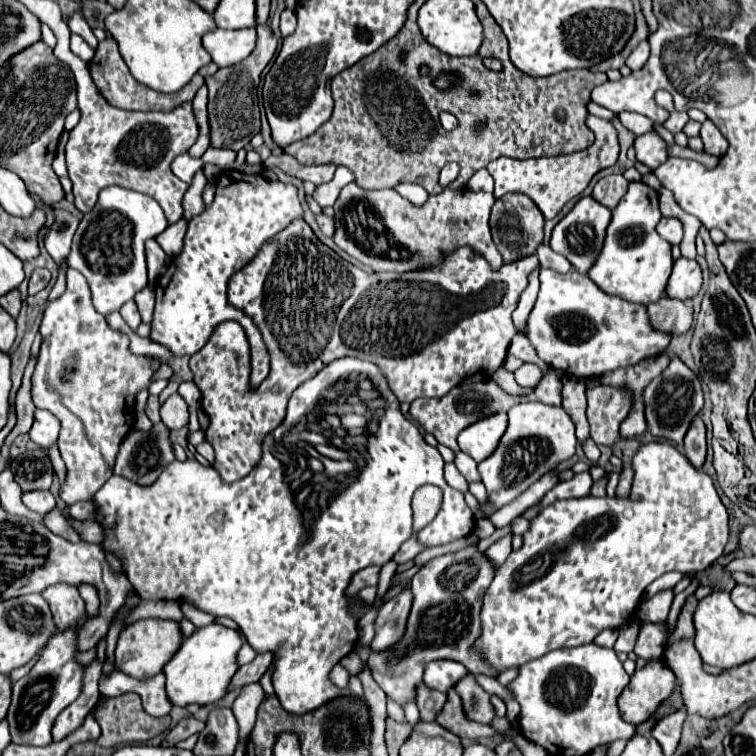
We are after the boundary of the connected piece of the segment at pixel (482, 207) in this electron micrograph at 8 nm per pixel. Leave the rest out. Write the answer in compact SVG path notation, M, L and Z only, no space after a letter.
M355 181L345 185L337 197L335 209L335 235L333 241L351 257L369 265L373 271L413 271L429 267L445 253L455 251L459 245L475 247L493 269L503 265L491 231L489 213L495 197L491 193L473 193L469 189L445 189L439 195L429 195L425 205L413 205L393 189L367 191Z

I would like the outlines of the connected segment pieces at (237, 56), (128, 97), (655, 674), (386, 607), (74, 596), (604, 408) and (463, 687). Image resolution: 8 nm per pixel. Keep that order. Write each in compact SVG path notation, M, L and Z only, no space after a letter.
M253 27L239 29L239 31L225 31L215 29L203 35L201 43L205 51L211 55L211 61L217 67L235 65L237 61L243 61L245 55L249 55L255 47L257 33Z
M105 45L105 49L99 49L93 57L93 61L89 63L89 69L91 69L91 77L93 77L93 83L97 85L97 89L101 91L101 95L117 109L127 109L127 111L171 111L171 109L177 109L179 105L187 103L193 99L193 95L197 93L197 89L203 85L203 77L201 75L193 75L193 81L189 81L189 85L185 85L183 89L179 89L177 93L171 93L171 95L165 95L165 93L157 93L157 91L151 91L149 87L141 85L139 81L135 81L123 61L123 57L119 55L119 63L115 59L115 49L111 49L111 45Z
M649 661L643 669L635 669L629 685L617 699L623 721L639 725L647 721L663 699L675 689L673 671L663 661Z
M403 591L395 595L395 599L389 599L381 605L379 617L375 621L375 639L371 643L371 649L385 649L389 645L395 645L401 639L401 633L405 633L405 621L409 615L409 605L413 601L411 591Z
M51 585L43 597L51 605L57 633L75 627L77 619L85 617L85 601L81 601L79 591L69 585Z
M599 385L587 391L587 419L591 423L591 437L597 445L613 447L619 441L619 425L633 407L633 393L629 389L617 389L611 385Z
M467 673L461 681L457 681L455 691L461 697L463 713L469 721L491 725L495 717L495 707L489 701L489 693L477 683L473 673Z

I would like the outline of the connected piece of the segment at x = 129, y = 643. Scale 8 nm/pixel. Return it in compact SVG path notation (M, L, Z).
M141 619L121 629L117 647L115 647L115 669L135 677L135 679L151 679L161 673L165 661L173 657L175 649L181 645L183 637L179 633L179 623L163 621L163 619Z

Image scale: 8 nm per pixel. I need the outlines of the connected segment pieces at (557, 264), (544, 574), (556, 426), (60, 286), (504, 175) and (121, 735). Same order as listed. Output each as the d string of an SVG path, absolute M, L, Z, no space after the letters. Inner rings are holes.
M549 245L537 247L537 259L539 259L541 267L547 267L547 269L553 269L553 271L559 271L559 273L567 273L567 271L573 269L571 263L567 261L567 257L555 253Z
M653 441L639 447L633 457L633 469L635 479L629 497L563 499L543 507L529 521L521 549L509 555L485 593L481 611L483 633L475 647L481 649L489 665L505 671L555 649L591 643L603 629L625 625L633 617L645 587L657 577L669 571L705 571L721 557L729 535L727 509L711 477L689 465L689 459L667 441Z
M527 401L511 407L507 415L509 415L509 425L497 449L477 465L481 473L481 481L491 497L491 507L483 509L485 517L491 515L491 511L497 511L505 503L513 501L545 473L553 471L559 463L575 455L575 445L577 445L575 427L569 415L561 407Z
M63 260L63 265L58 269L58 278L54 287L52 288L48 300L52 301L60 297L66 289L66 272L67 272L67 260Z
M587 115L585 123L595 133L595 143L583 151L569 153L569 155L557 155L557 157L525 159L525 161L511 159L511 157L499 157L491 161L487 165L487 171L495 179L495 197L503 197L505 193L525 193L537 203L545 219L553 219L569 199L579 195L589 185L589 181L593 179L597 171L607 169L617 163L619 141L617 141L615 127L609 121L599 119L595 115Z
M125 693L113 699L113 733L101 733L101 747L119 747L123 743L143 743L169 729L171 717L151 717L143 711L137 693Z

